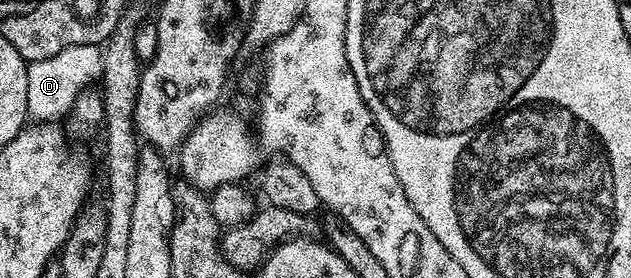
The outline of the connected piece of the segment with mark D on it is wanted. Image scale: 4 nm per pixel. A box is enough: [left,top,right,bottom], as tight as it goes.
[27,44,104,122]

